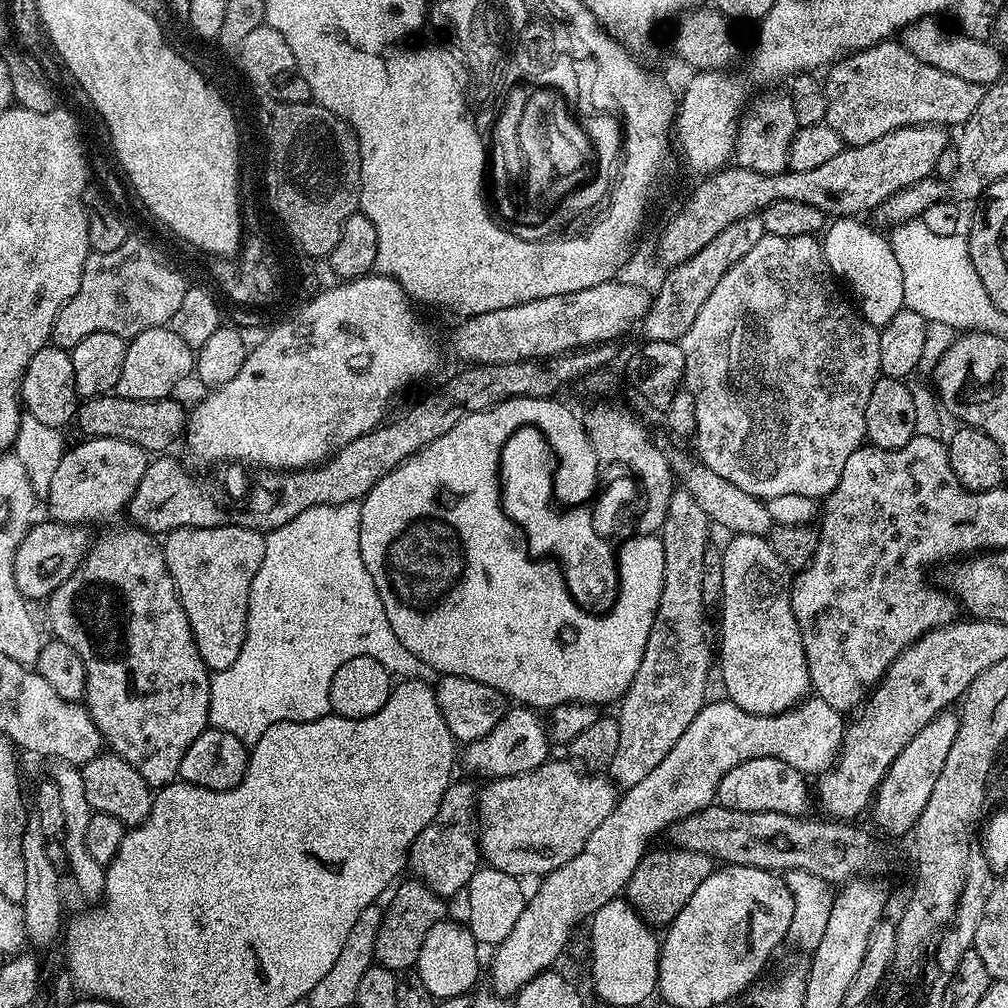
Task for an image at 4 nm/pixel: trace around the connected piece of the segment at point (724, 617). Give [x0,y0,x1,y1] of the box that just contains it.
[718,535,810,716]

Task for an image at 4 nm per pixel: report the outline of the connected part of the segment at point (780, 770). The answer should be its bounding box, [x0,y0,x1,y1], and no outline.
[715,758,810,817]

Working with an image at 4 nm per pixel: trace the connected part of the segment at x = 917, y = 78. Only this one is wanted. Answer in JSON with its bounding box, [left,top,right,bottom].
[822,39,985,146]

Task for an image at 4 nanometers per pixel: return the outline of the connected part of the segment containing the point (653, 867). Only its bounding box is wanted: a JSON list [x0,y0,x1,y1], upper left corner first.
[626,846,714,926]

